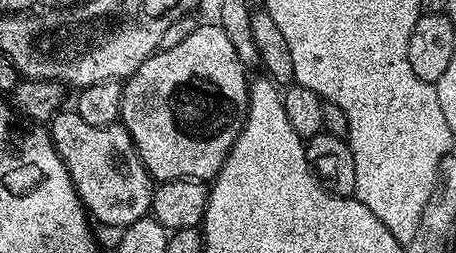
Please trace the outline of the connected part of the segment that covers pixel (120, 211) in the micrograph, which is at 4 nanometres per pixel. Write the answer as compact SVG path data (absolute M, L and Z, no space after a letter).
M66 108L50 119L48 129L87 215L95 223L125 228L151 213L156 183L144 168L144 160L140 160L140 152L125 126L88 124L73 109Z

